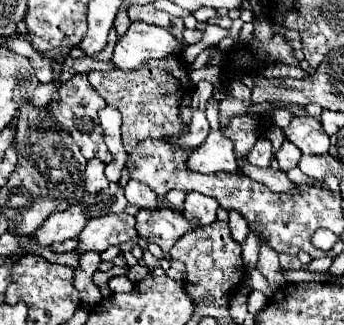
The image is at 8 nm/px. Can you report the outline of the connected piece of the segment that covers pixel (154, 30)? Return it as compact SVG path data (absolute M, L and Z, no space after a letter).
M133 21L127 33L117 39L109 63L121 71L137 71L149 59L163 59L177 51L179 45L167 29Z

